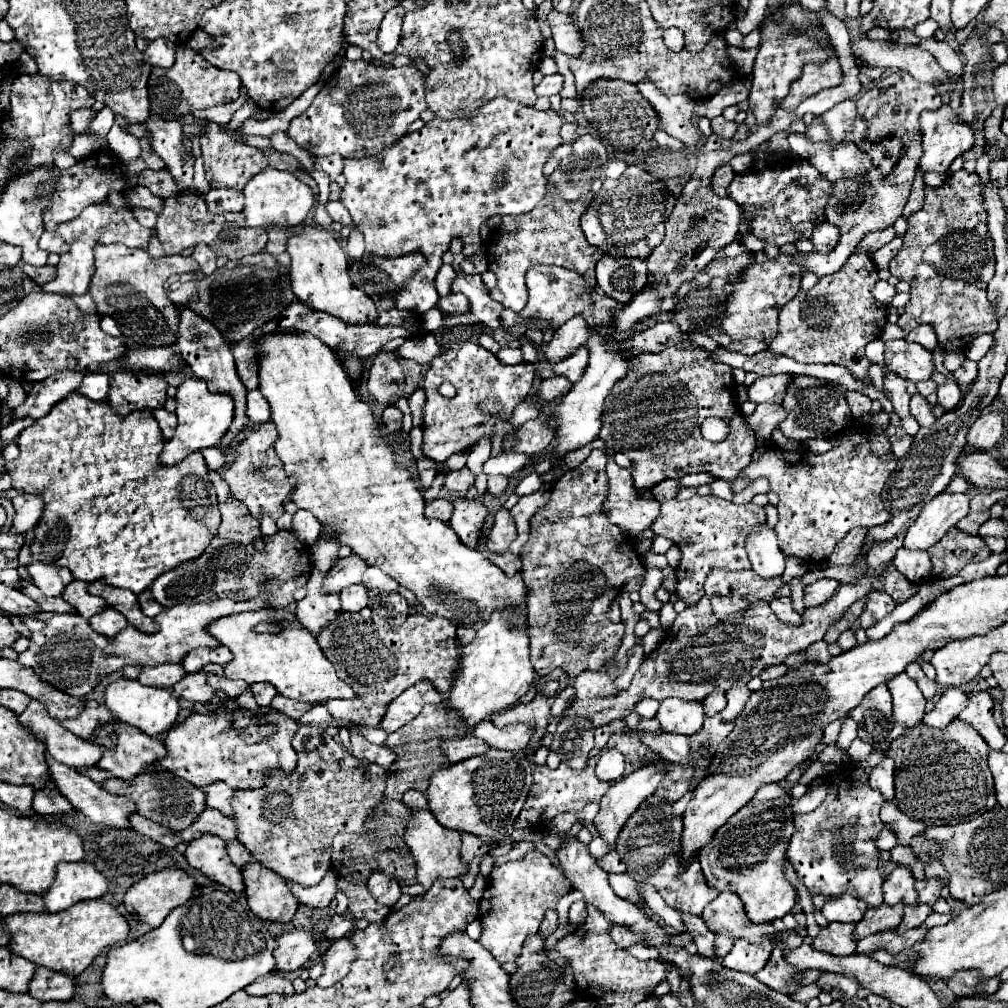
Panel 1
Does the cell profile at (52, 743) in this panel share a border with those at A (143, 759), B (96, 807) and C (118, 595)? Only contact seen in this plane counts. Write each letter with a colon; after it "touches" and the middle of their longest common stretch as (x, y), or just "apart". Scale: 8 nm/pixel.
A: touches (101, 756)
B: touches (61, 762)
C: apart

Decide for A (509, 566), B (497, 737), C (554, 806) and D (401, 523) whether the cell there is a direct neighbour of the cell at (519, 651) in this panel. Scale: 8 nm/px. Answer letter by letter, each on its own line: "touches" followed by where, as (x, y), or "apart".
A: apart
B: touches (479, 723)
C: apart
D: touches (500, 610)

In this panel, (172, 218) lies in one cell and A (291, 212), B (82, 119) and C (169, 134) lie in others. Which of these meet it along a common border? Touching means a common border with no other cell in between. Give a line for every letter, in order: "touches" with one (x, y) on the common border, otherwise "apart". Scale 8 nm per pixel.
A: touches (249, 225)
B: apart
C: touches (189, 192)

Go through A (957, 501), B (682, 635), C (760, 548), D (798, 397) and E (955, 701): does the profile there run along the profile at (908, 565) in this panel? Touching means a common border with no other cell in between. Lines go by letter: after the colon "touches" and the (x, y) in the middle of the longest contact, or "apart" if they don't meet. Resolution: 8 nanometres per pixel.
A: touches (914, 550)
B: touches (902, 573)
C: apart
D: apart
E: apart

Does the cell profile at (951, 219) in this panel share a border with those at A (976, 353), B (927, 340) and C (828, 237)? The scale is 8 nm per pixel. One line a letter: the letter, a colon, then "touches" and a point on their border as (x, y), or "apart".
A: touches (975, 338)
B: touches (931, 327)
C: apart

